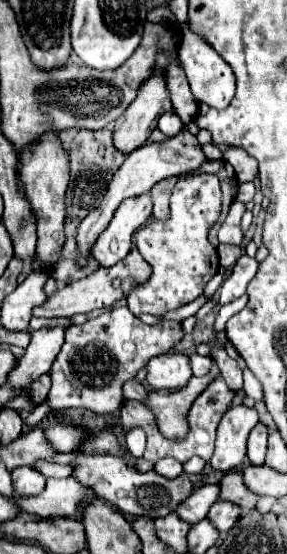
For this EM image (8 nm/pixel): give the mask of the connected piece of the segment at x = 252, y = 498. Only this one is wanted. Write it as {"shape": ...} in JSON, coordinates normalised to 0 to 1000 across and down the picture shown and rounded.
{"shape":[[[798,850],[777,868],[770,868],[770,890],[763,897],[777,904],[805,904],[819,912],[833,912],[840,919],[889,919],[895,904],[909,901],[909,894],[882,890],[861,883],[861,875],[847,872],[847,850]]]}

